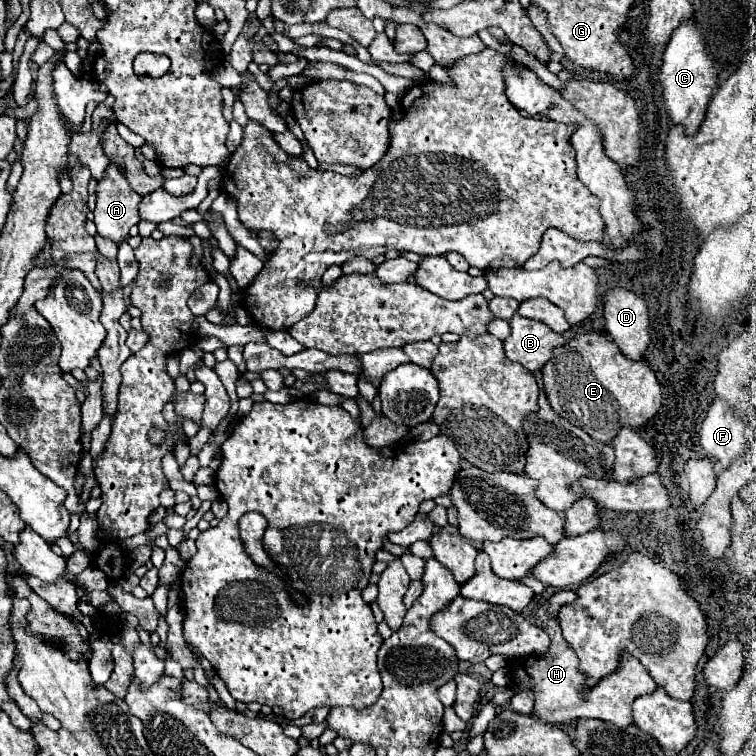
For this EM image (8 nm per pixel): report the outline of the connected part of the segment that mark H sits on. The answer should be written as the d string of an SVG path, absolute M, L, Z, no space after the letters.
M550 601L540 603L538 609L534 609L526 617L526 621L546 629L550 637L550 649L546 649L546 653L538 653L532 657L508 659L506 669L510 675L510 687L514 689L514 693L532 691L534 693L532 715L546 723L568 723L580 717L596 717L602 721L610 721L620 729L626 729L632 723L632 711L630 711L632 701L640 695L652 693L656 689L654 679L650 677L650 673L646 673L646 667L636 657L630 657L630 653L622 651L618 669L614 673L602 677L602 681L598 681L594 687L584 687L586 675L578 669L578 655L574 653L574 649L570 649L570 645L566 645L558 613L550 613L548 605Z

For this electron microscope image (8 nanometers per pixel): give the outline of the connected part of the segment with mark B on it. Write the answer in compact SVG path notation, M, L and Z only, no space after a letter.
M520 315L508 319L510 335L504 341L504 351L510 361L518 361L528 371L538 371L552 357L552 349L564 345L564 337L548 325Z

